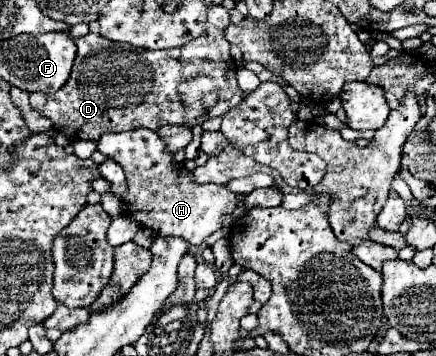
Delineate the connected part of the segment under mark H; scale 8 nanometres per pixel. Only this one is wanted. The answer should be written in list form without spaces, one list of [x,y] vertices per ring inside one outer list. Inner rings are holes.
[[[136,128],[118,134],[104,134],[98,140],[98,150],[116,160],[126,172],[128,190],[120,198],[122,210],[144,228],[150,228],[156,236],[180,236],[192,246],[200,246],[210,234],[222,228],[222,216],[236,208],[234,192],[224,186],[198,184],[186,162],[176,162],[172,152],[166,152],[166,144],[156,132]]]

